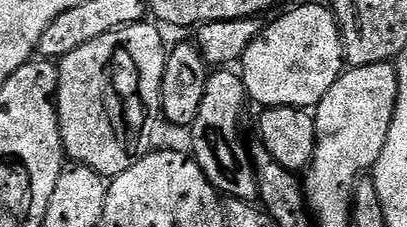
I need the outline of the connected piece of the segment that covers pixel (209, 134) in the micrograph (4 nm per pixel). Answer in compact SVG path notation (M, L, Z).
M232 70L213 71L206 82L206 90L202 94L202 106L198 106L196 121L190 126L190 133L192 132L190 152L203 170L204 176L216 187L217 193L233 200L252 202L257 199L256 172L252 169L246 144L244 148L244 140L240 137L240 119L244 116L244 104L246 105L246 93L243 79L237 73L235 76Z

